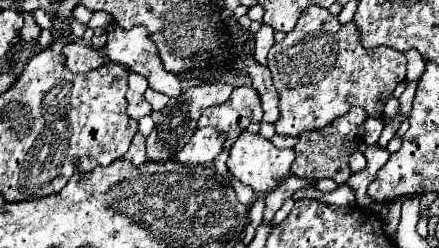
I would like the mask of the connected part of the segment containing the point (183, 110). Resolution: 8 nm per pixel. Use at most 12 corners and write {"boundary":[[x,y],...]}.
{"boundary":[[204,82],[152,112],[148,160],[182,150],[208,106],[222,104],[234,86]]}

